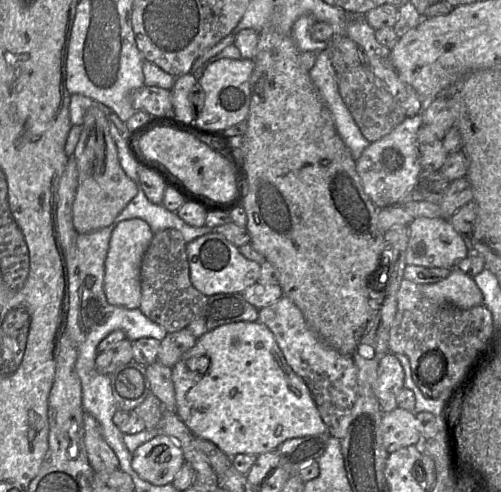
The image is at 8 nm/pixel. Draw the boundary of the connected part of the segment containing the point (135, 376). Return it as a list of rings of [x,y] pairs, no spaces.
[[[134,361],[117,367],[109,375],[117,410],[130,413],[150,394],[146,369]]]

